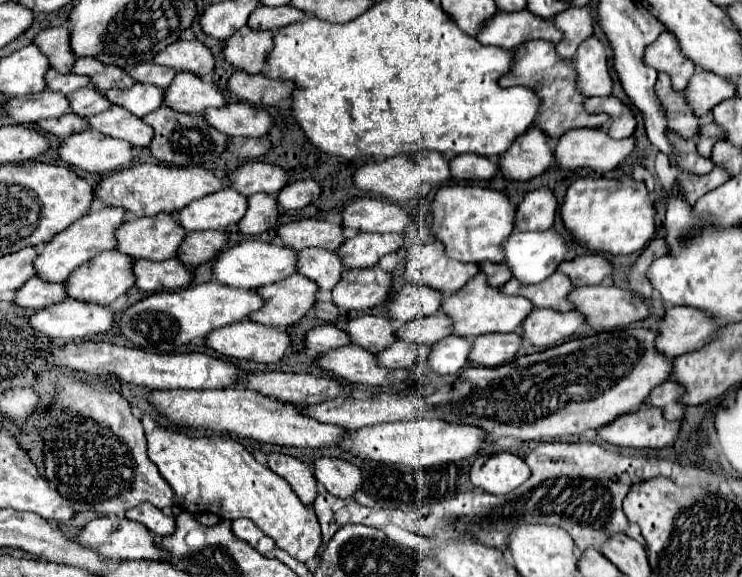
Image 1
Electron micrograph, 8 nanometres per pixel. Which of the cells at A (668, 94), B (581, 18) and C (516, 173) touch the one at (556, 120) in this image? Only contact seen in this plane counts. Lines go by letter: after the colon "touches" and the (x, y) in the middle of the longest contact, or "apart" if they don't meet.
A: apart
B: touches (560, 56)
C: touches (545, 132)

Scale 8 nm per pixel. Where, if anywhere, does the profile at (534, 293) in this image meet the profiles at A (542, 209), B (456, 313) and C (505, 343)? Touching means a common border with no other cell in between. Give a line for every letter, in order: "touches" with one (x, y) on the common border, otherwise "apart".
A: apart
B: touches (519, 295)
C: apart

